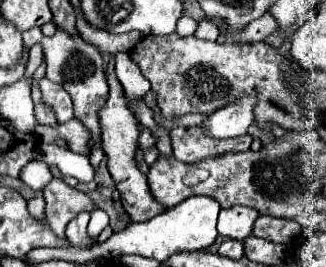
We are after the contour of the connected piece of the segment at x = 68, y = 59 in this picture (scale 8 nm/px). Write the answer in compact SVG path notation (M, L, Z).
M39 27L25 31L23 43L27 49L31 49L35 43L43 45L43 55L45 55L45 63L47 63L47 77L51 81L59 81L63 85L63 89L71 95L73 105L75 105L75 117L93 133L91 139L95 143L99 143L101 127L99 127L99 113L97 111L103 107L103 103L107 99L107 91L109 91L107 79L105 79L105 61L103 61L99 47L85 41L79 33L69 35L63 29L57 29L57 33L51 37L45 37Z

